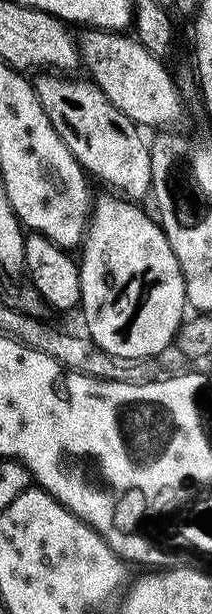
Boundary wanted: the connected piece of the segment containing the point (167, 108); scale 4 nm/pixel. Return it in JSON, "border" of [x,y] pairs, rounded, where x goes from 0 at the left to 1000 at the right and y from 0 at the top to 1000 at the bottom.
{"border":[[[434,46],[377,52],[382,99],[410,114],[420,111],[415,125],[491,150],[505,163],[524,163],[524,169],[580,182],[580,189],[665,208],[830,207],[816,204],[849,195],[873,173],[854,168],[854,153],[764,96],[712,91],[712,85],[693,85],[693,78],[675,78],[642,60],[590,52],[500,52]]]}

